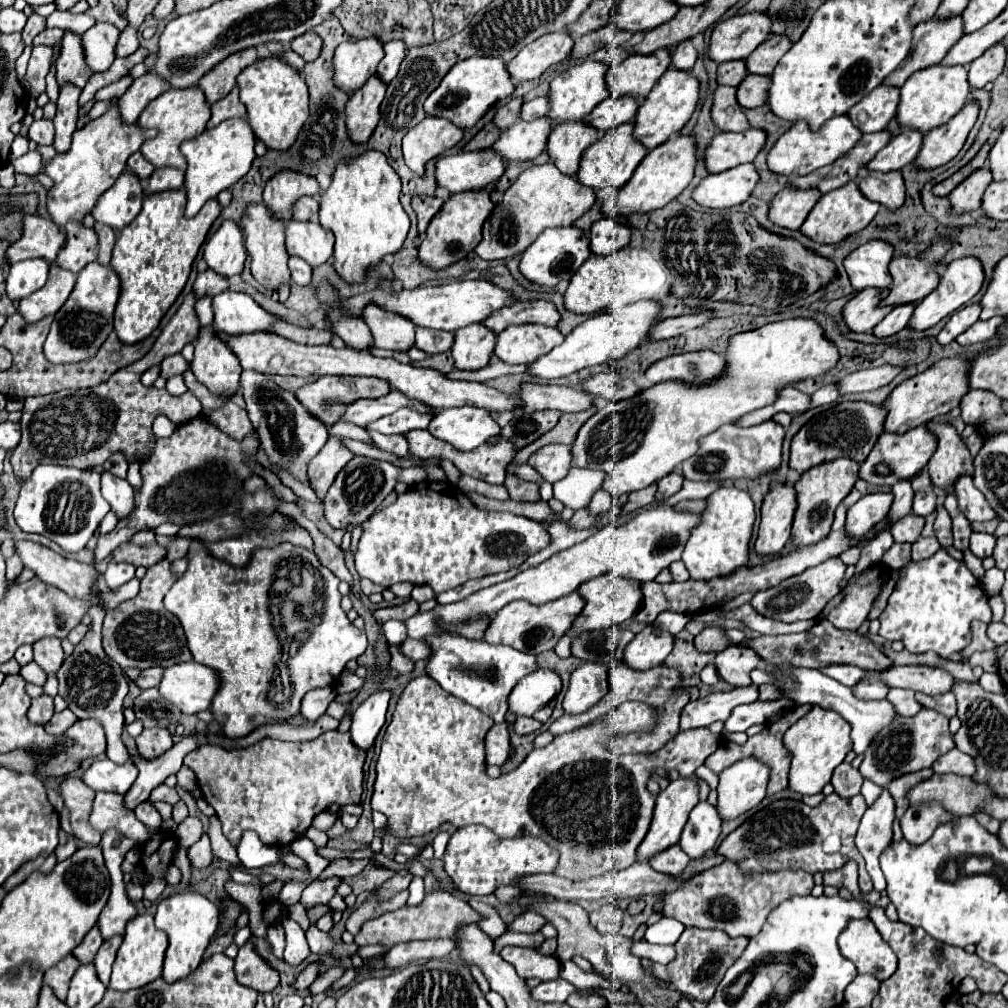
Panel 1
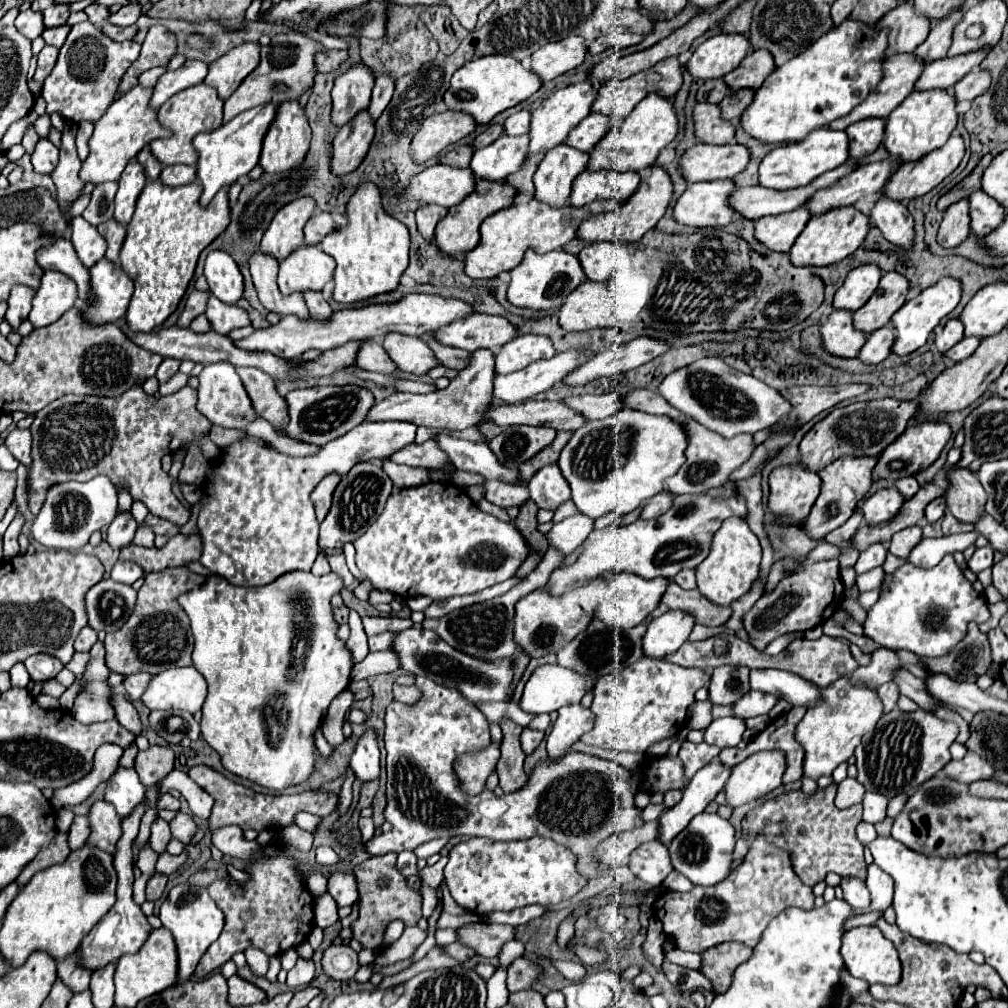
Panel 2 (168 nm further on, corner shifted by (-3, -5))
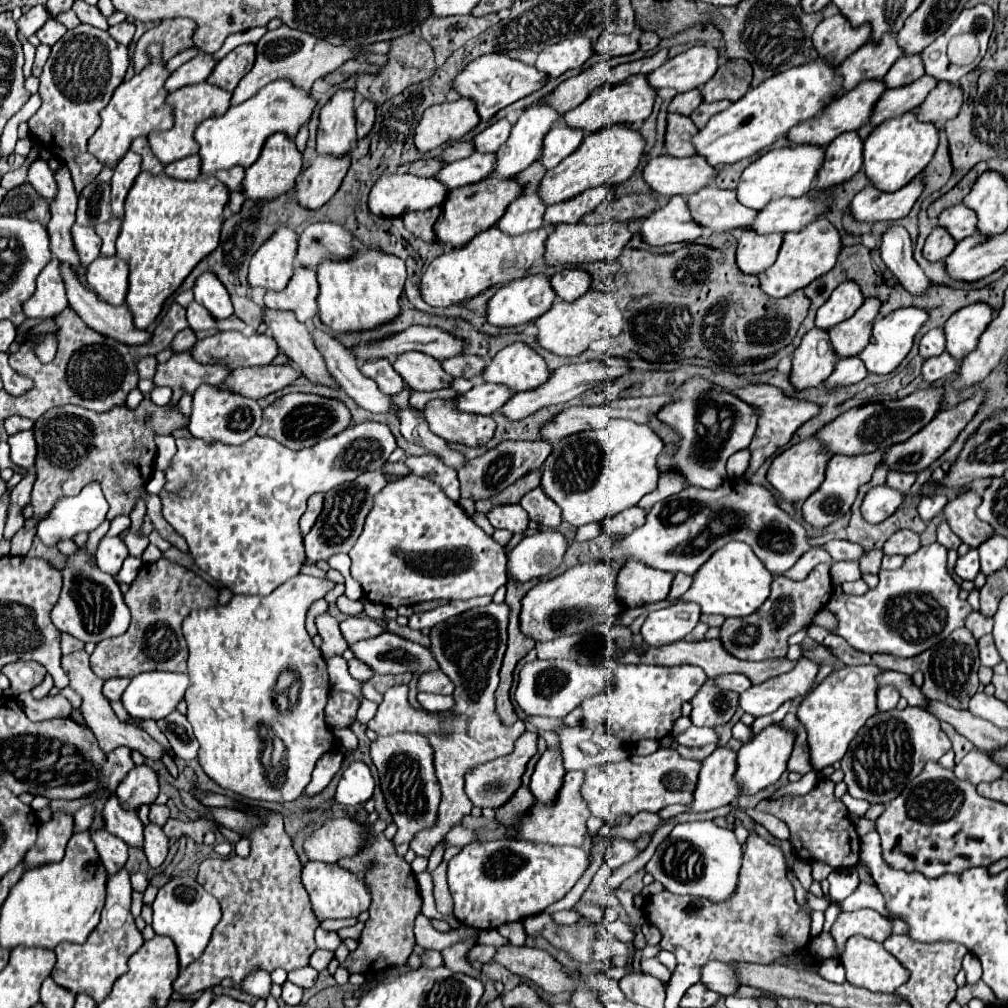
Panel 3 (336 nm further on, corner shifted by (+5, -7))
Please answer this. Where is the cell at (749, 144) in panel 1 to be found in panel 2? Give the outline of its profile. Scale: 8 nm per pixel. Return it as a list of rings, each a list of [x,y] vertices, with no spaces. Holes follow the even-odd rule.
[[[696,143],[690,147],[680,165],[684,169],[686,181],[716,181],[716,179],[734,179],[740,171],[746,169],[750,161],[750,149],[746,145],[710,145]]]

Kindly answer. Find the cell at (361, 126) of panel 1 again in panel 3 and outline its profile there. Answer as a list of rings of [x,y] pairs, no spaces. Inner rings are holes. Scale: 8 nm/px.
[[[316,157],[296,183],[296,201],[304,209],[320,209],[338,191],[346,169],[350,167],[346,157]]]

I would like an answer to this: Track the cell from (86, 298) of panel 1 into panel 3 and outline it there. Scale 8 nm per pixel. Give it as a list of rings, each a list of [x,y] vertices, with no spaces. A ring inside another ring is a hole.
[[[98,257],[90,263],[86,281],[110,305],[122,305],[128,293],[128,263],[120,257]]]

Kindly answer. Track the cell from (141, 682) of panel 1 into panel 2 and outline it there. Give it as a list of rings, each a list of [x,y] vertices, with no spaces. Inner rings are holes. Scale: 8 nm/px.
[[[134,673],[134,675],[128,675],[126,681],[124,681],[124,687],[126,687],[128,697],[132,701],[140,701],[140,697],[148,689],[148,683],[150,681],[152,681],[152,675],[150,673]]]

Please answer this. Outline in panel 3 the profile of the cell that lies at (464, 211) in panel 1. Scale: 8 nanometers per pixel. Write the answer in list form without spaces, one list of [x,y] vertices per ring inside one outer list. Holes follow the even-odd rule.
[[[486,177],[478,183],[472,183],[462,189],[448,191],[446,201],[442,203],[442,215],[438,217],[434,231],[440,243],[450,243],[452,247],[466,245],[474,235],[484,229],[490,229],[498,223],[498,219],[506,213],[508,205],[522,195],[524,187],[516,183],[516,179],[500,179],[500,177]]]

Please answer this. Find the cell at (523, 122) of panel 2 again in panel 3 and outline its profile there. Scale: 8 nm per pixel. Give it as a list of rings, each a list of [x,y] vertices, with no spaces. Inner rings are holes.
[[[500,119],[494,125],[486,127],[484,131],[480,131],[474,137],[474,141],[472,141],[474,143],[474,151],[478,151],[478,153],[496,153],[498,147],[510,135],[510,129],[512,129],[512,125],[506,119]]]

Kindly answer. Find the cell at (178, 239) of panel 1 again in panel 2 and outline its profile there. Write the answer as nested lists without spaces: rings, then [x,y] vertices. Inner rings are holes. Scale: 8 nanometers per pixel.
[[[160,181],[146,185],[138,197],[132,223],[126,227],[126,239],[120,251],[120,265],[134,281],[134,295],[126,311],[130,331],[150,333],[176,311],[192,281],[198,255],[226,229],[226,223],[230,223],[226,191],[218,191],[214,203],[202,211],[198,207],[198,183],[178,189],[166,187]]]

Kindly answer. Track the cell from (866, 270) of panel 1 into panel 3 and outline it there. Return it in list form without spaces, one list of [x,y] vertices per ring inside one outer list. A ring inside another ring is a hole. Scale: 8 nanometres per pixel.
[[[844,281],[834,289],[830,299],[818,309],[816,313],[816,327],[818,329],[832,329],[834,325],[850,319],[864,303],[864,297],[856,283]]]

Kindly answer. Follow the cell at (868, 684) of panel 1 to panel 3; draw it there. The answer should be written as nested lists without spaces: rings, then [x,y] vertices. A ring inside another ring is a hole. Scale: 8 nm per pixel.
[[[886,685],[886,687],[880,687],[880,689],[878,689],[878,709],[880,709],[880,711],[890,711],[890,709],[894,709],[896,703],[898,703],[898,699],[900,699],[900,693],[898,693],[896,687]]]

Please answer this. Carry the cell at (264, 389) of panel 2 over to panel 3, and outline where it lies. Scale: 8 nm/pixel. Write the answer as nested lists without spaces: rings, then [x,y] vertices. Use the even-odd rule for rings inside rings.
[[[188,353],[172,355],[166,363],[158,363],[154,385],[166,385],[172,389],[172,399],[168,407],[174,407],[184,393],[194,393],[200,385],[212,383],[212,379],[224,379],[228,377],[230,369],[224,365],[198,365],[196,361],[190,361]]]

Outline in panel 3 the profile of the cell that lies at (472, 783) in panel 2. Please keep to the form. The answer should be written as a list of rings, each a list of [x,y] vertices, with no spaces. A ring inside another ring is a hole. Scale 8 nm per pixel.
[[[490,603],[486,607],[470,609],[442,625],[436,625],[430,633],[434,657],[454,683],[454,707],[450,709],[450,719],[440,719],[436,713],[414,711],[408,703],[408,685],[396,685],[384,693],[384,701],[378,707],[376,717],[368,723],[368,729],[378,735],[390,733],[420,733],[434,749],[434,769],[440,783],[442,799],[438,805],[438,819],[432,827],[422,829],[410,841],[410,849],[420,857],[430,857],[434,847],[444,839],[444,835],[460,825],[462,817],[472,811],[470,799],[464,793],[464,775],[468,769],[492,761],[496,757],[508,755],[514,749],[516,739],[526,731],[522,721],[514,725],[504,725],[494,709],[490,709],[490,691],[498,687],[498,671],[506,651],[506,627],[508,627],[508,605]]]

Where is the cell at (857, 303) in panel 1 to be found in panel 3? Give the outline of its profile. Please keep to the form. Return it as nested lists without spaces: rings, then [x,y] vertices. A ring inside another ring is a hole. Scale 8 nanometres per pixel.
[[[812,329],[802,337],[802,343],[796,347],[792,357],[790,383],[796,391],[812,389],[822,385],[822,381],[832,373],[838,357],[830,349],[826,331]]]

